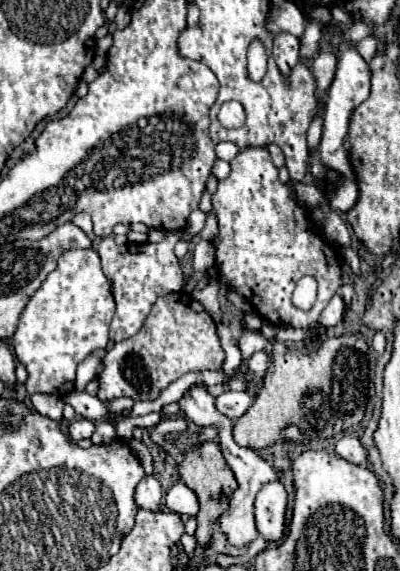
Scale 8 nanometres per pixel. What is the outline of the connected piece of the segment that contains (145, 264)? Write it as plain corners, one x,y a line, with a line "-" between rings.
169,230
165,232
163,240
157,244
145,242
145,244
123,244
117,246
115,242
103,240
103,244
97,244
97,254
101,258
101,268
107,280
113,284
113,296
115,296
115,316
111,320
111,340
121,342
131,338
139,332
145,316
149,314
149,308
153,302
169,292
179,292
183,288
183,272
179,266
179,260
173,252
175,244
181,240
181,230

